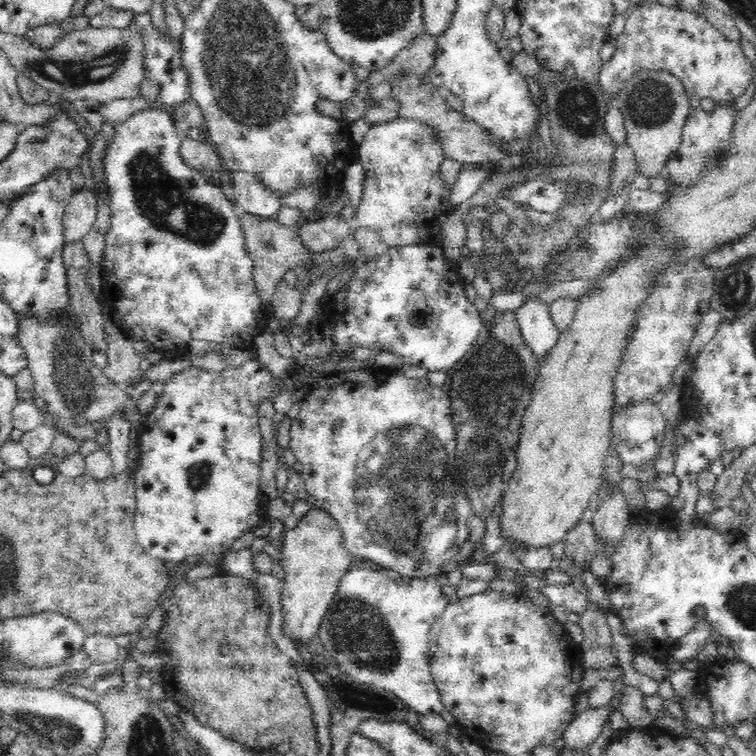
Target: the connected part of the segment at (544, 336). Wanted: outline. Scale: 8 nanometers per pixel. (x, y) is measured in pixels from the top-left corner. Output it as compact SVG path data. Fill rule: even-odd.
M530 299L518 307L514 315L524 343L538 359L538 366L543 366L562 334L552 318L551 306L540 299Z

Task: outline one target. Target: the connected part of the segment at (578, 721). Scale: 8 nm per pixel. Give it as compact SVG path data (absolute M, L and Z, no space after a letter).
M588 707L575 717L562 734L566 744L565 751L590 746L602 730L601 715L603 715L602 712L594 711L592 707Z

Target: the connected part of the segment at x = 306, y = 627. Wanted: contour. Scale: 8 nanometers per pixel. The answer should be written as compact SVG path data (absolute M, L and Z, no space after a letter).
M320 508L310 509L294 530L285 530L280 561L284 570L281 630L297 650L298 646L310 646L312 650L312 644L319 639L328 607L338 592L341 578L355 559L343 542L336 521Z

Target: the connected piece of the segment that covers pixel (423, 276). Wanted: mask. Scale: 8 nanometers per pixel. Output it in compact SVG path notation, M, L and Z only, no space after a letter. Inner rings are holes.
M441 244L389 248L380 258L366 262L365 268L357 272L334 298L323 302L327 313L322 314L315 330L319 331L326 321L331 321L335 351L346 352L358 344L382 344L388 350L402 354L408 364L421 364L428 372L452 368L466 358L484 328L478 308L466 296L466 280L458 268L458 262L446 256Z

